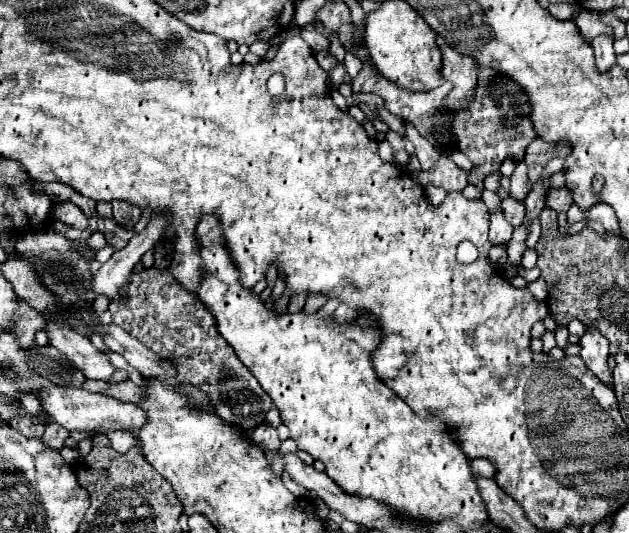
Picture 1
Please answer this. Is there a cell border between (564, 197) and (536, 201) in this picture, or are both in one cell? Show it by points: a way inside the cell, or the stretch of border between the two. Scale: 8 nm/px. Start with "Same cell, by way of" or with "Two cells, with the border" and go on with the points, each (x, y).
Two cells, with the border (547, 208), (546, 199), (548, 198), (548, 193), (553, 189)

